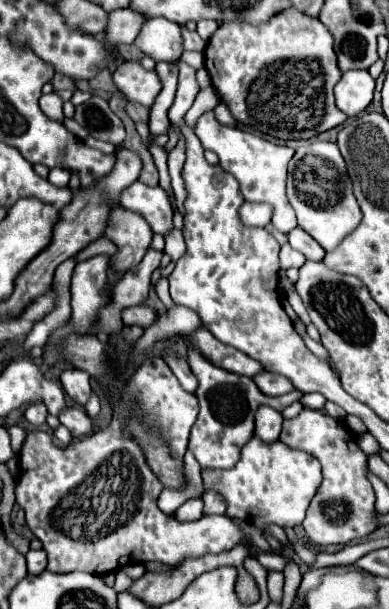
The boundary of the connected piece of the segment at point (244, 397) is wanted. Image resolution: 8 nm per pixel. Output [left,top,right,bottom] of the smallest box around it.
[188,347,302,469]

